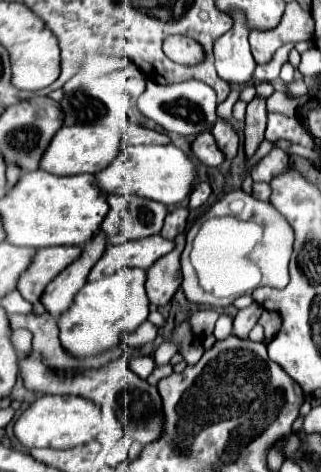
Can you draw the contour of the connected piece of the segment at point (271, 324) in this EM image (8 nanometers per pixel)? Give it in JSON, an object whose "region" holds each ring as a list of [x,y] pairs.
{"region":[[[263,309],[263,313],[261,313],[261,317],[259,317],[257,323],[263,325],[263,329],[265,329],[265,337],[267,337],[267,339],[273,339],[273,337],[277,335],[277,331],[281,329],[281,317],[279,317],[275,311],[267,311],[267,309]]]}

